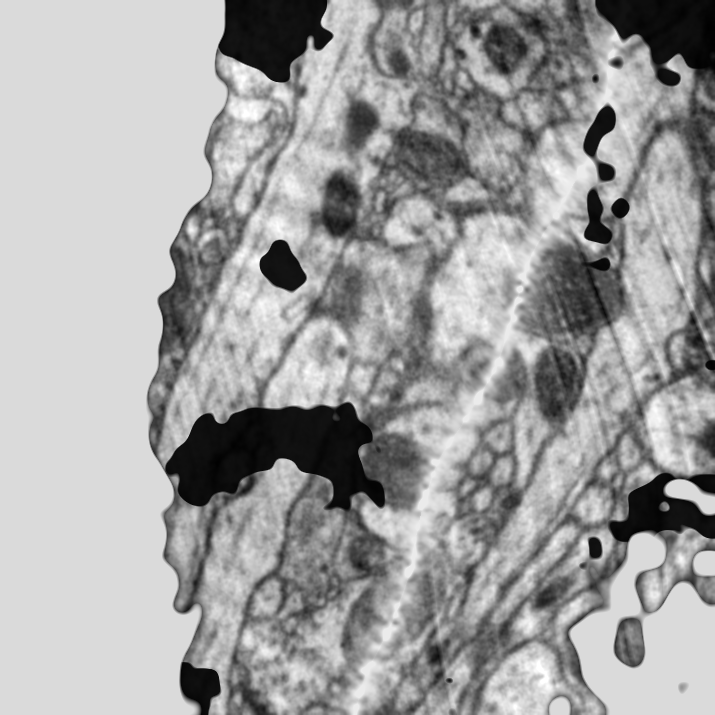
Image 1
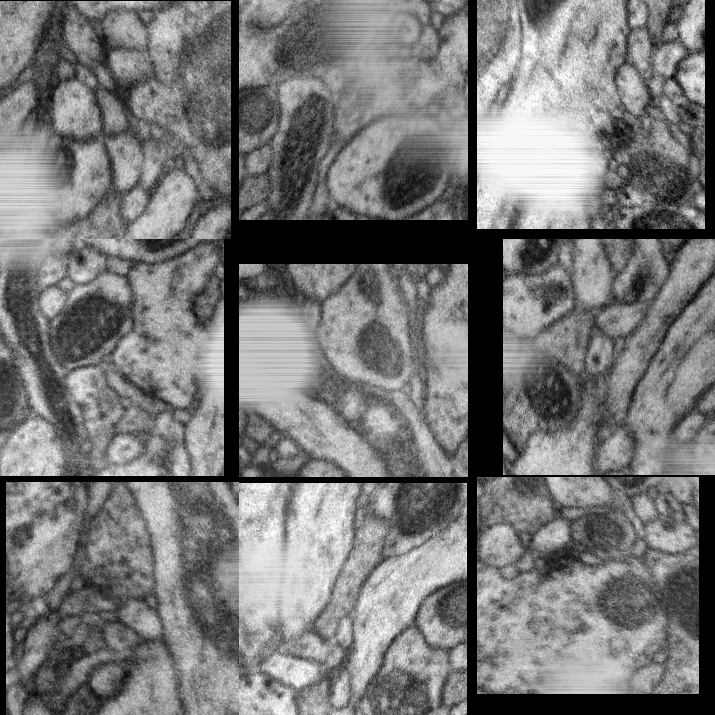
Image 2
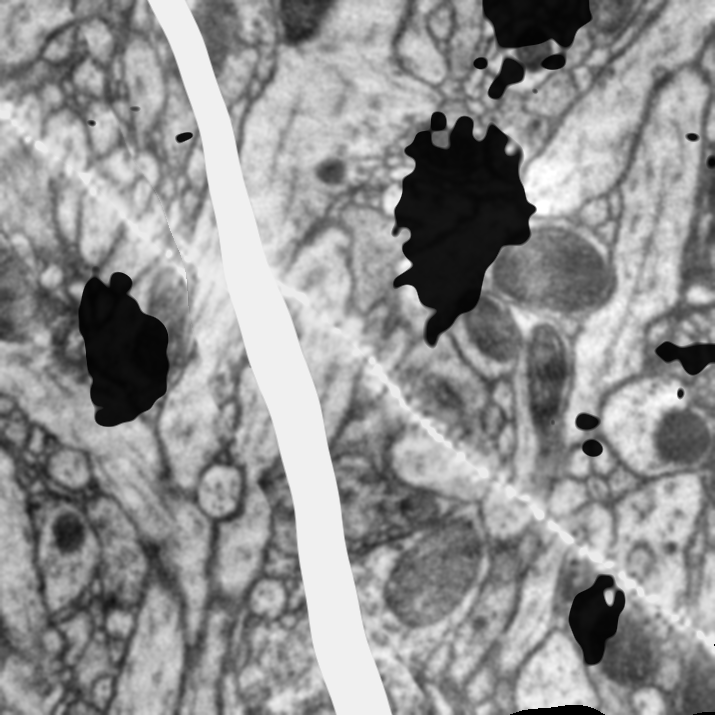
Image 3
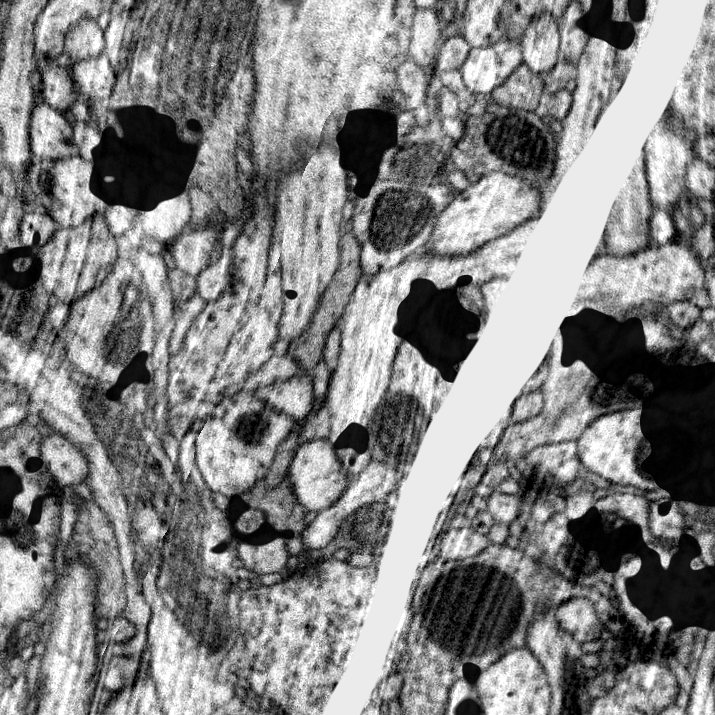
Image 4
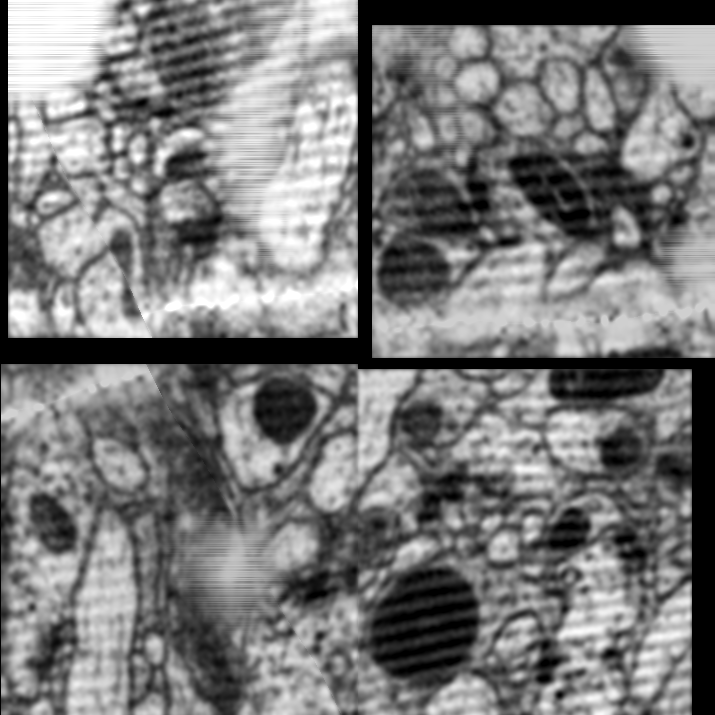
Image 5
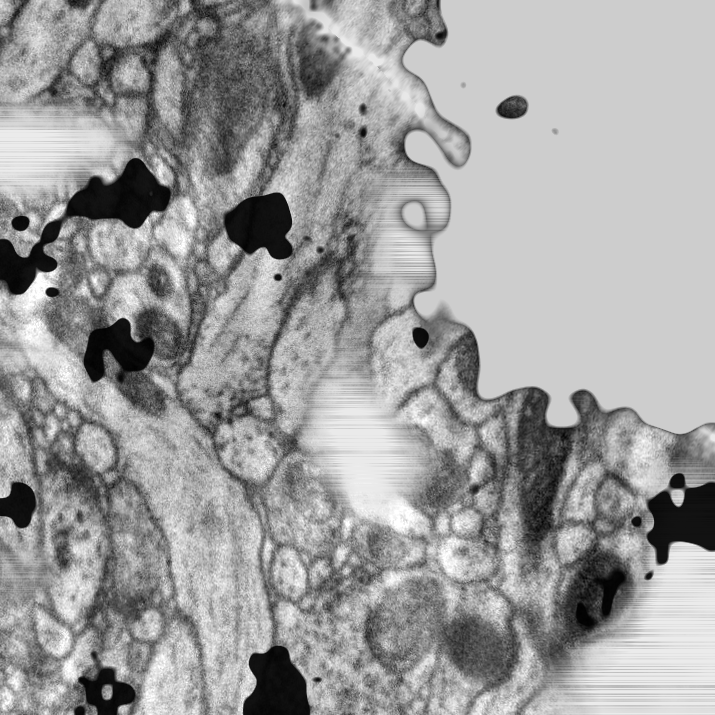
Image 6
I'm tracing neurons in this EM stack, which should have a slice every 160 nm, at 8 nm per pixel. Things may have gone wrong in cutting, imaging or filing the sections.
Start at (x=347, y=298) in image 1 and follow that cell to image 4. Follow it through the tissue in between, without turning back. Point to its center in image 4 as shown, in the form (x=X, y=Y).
(x=311, y=346)

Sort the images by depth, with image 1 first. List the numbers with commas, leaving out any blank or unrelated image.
1, 3, 6, 2, 4, 5

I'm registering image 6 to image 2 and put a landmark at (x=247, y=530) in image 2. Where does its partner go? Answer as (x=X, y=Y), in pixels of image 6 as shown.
(x=246, y=306)

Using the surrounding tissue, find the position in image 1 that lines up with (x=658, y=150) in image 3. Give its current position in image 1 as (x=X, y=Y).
(x=657, y=174)

